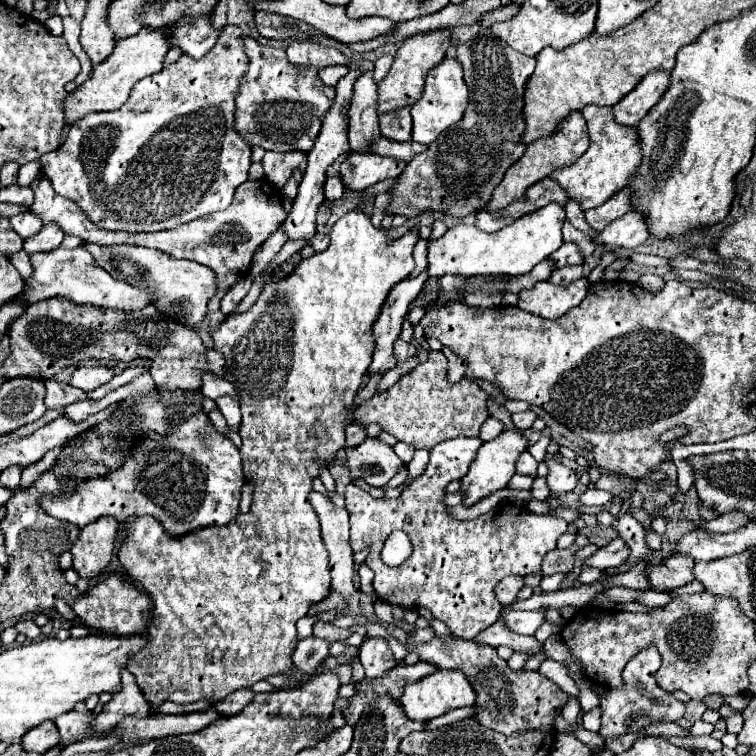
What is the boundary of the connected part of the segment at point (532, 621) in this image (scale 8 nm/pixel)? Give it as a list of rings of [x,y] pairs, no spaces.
[[[540,608],[540,610],[532,610],[532,612],[504,612],[502,610],[502,616],[504,616],[506,626],[512,632],[532,636],[546,622],[548,608]]]

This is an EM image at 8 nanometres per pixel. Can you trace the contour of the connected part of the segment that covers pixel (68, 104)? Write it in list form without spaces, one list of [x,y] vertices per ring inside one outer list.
[[[146,26],[134,36],[116,40],[112,54],[94,68],[92,78],[88,82],[84,82],[82,86],[78,86],[72,94],[68,94],[68,98],[64,102],[66,122],[72,124],[72,122],[76,122],[76,118],[86,116],[88,112],[120,108],[128,100],[130,90],[138,80],[158,74],[164,68],[164,58],[170,50],[170,34],[172,34],[170,26],[164,26],[164,28]]]

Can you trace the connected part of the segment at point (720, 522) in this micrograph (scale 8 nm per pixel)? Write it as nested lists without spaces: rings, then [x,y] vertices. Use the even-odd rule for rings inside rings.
[[[730,512],[730,514],[720,514],[714,520],[702,522],[702,530],[706,532],[734,532],[736,528],[744,526],[748,522],[748,518],[742,512]]]

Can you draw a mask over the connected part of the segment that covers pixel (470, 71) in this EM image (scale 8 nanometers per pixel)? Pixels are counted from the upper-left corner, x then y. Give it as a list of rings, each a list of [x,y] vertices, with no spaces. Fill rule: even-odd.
[[[482,28],[472,40],[460,44],[456,58],[464,66],[464,78],[470,90],[470,104],[464,118],[404,168],[398,184],[390,190],[392,202],[388,214],[416,218],[426,210],[440,210],[448,216],[464,218],[470,212],[482,210],[504,172],[526,150],[526,144],[520,142],[520,134],[524,132],[522,94],[526,80],[534,72],[536,58],[508,48],[488,28]]]

